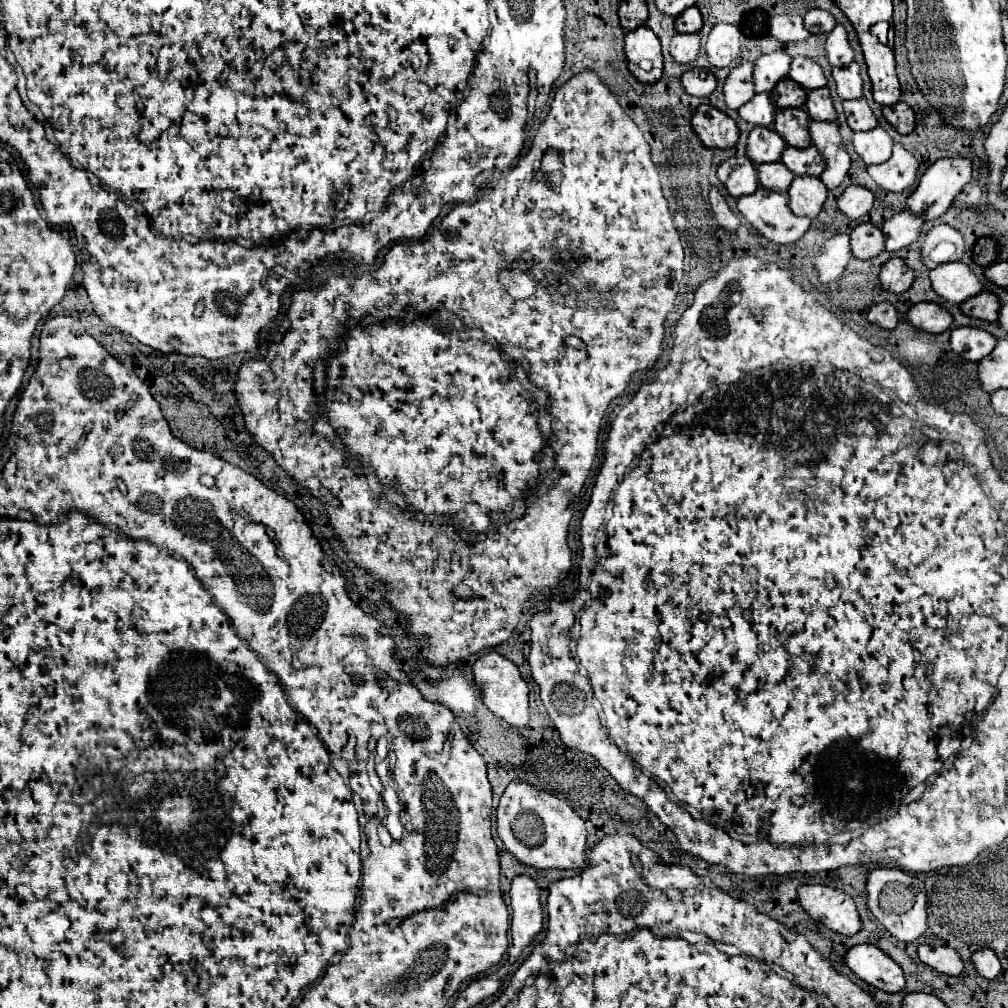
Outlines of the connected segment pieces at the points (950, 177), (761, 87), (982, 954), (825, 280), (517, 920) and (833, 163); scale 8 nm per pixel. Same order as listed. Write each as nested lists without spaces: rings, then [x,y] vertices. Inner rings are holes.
[[[941,158],[921,176],[917,188],[907,196],[907,208],[925,220],[939,218],[971,180],[971,160]]]
[[[773,52],[757,58],[753,62],[755,92],[773,90],[775,84],[787,76],[789,64],[791,64],[791,56],[787,56],[785,52]]]
[[[981,948],[981,950],[973,952],[971,962],[973,962],[977,974],[987,978],[987,980],[993,980],[1001,972],[1001,964],[999,964],[995,952],[989,950],[989,948]]]
[[[837,234],[837,236],[829,238],[829,240],[823,244],[821,252],[819,252],[819,254],[815,256],[815,260],[813,260],[813,266],[815,266],[815,270],[817,270],[819,282],[821,282],[821,284],[831,284],[831,282],[835,282],[835,280],[843,274],[843,270],[845,270],[849,258],[851,258],[849,234]]]
[[[517,876],[511,882],[511,946],[509,960],[515,962],[521,952],[535,940],[543,928],[543,910],[539,904],[539,888],[529,876]]]
[[[809,122],[809,136],[827,164],[819,178],[827,190],[835,190],[847,176],[851,164],[851,158],[841,142],[839,128],[835,122]]]

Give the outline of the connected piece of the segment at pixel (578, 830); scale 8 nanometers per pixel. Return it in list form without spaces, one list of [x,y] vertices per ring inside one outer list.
[[[511,782],[503,792],[497,806],[497,834],[521,864],[539,870],[585,866],[585,822],[565,800],[525,782]]]

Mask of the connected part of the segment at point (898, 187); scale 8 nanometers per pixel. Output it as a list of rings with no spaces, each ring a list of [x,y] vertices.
[[[895,144],[891,158],[883,164],[869,166],[867,172],[881,190],[903,192],[915,182],[917,166],[919,166],[919,162],[915,160],[915,156],[911,152],[907,152],[901,144]]]

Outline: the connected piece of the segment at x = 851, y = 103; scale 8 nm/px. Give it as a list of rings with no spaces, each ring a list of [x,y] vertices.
[[[865,98],[857,100],[843,100],[843,110],[847,116],[847,124],[853,132],[867,132],[877,126],[877,118],[867,106]]]

